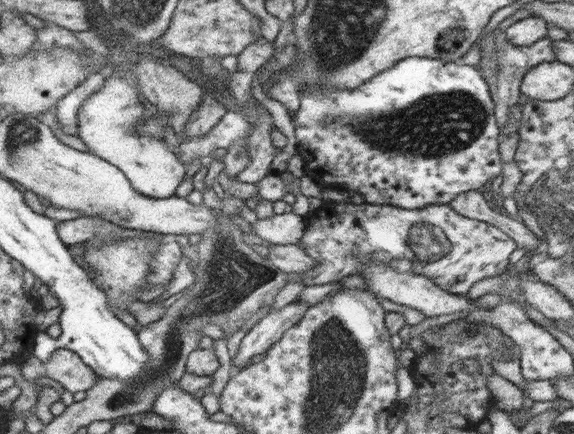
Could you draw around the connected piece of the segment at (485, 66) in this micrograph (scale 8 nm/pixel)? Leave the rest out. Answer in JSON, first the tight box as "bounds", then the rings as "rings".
{"bounds":[474,30,556,126],"rings":[[[496,30],[480,39],[480,60],[474,67],[480,70],[480,74],[484,74],[484,78],[488,78],[487,85],[492,86],[491,98],[496,98],[495,119],[498,120],[499,126],[504,126],[508,122],[511,106],[518,100],[519,86],[528,70],[542,62],[554,62],[556,57],[553,51],[553,40],[547,36],[540,38],[530,46],[516,46],[512,43],[506,44],[504,42],[505,34]]]}

